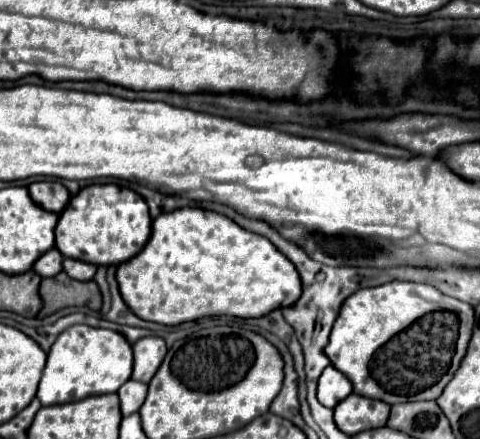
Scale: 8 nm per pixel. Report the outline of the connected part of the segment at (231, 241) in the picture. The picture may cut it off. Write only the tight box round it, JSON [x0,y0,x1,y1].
[116,207,302,325]

